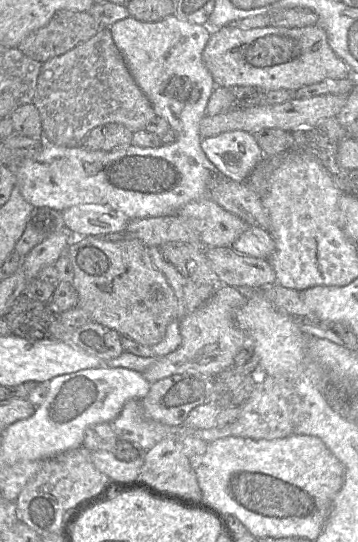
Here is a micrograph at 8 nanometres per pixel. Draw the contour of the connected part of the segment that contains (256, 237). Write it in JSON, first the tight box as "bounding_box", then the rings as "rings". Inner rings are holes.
{"bounding_box":[231,226,275,260],"rings":[[[249,226],[231,247],[238,253],[268,260],[275,250],[275,241],[263,228]]]}

